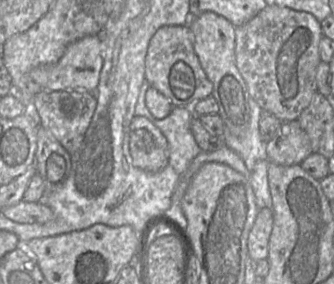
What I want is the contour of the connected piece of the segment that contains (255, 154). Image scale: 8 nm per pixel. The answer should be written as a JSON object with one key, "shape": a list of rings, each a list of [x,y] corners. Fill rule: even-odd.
{"shape":[[[251,97],[250,121],[244,136],[235,136],[224,125],[222,139],[230,149],[244,161],[247,169],[252,171],[257,161],[267,159],[267,141],[263,140],[259,130],[259,120],[263,109]]]}

